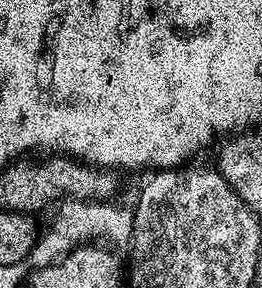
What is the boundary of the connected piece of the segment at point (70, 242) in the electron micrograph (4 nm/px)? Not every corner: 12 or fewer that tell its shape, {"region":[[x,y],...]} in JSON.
{"region":[[63,200],[32,267],[50,266],[78,245],[126,247],[133,213],[110,201]]}

